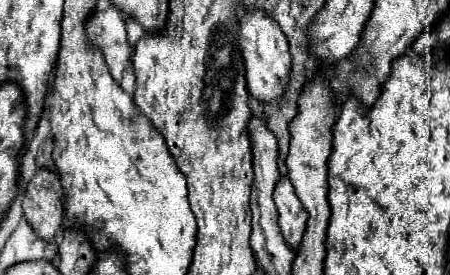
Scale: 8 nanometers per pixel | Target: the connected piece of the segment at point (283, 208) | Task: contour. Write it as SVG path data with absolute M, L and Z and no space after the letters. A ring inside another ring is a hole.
M288 175L278 179L276 191L274 191L274 203L278 209L278 221L280 221L280 229L284 233L284 239L288 241L288 245L292 249L296 249L300 245L302 235L304 235L308 213L306 213L304 205L300 203Z

